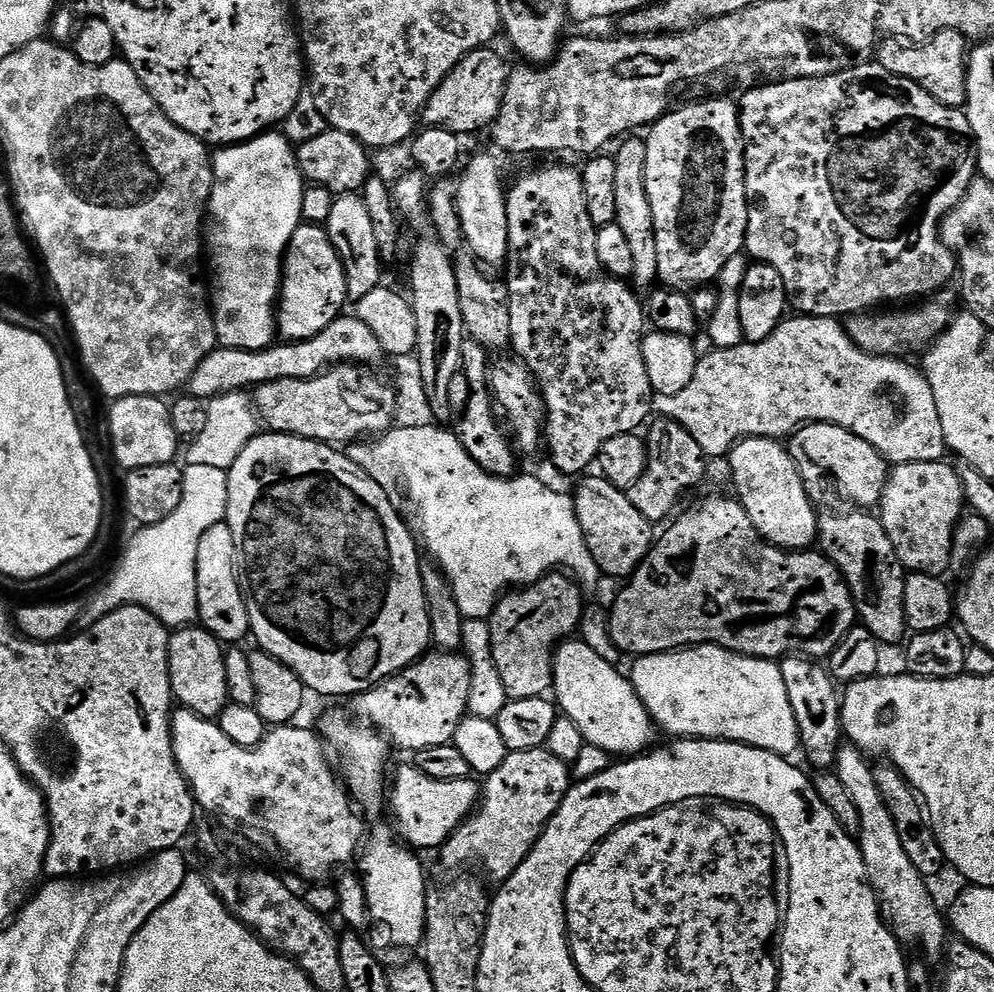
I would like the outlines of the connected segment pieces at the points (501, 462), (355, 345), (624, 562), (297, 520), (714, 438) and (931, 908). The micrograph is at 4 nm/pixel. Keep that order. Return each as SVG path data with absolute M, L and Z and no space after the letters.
M465 339L462 346L462 358L464 359L462 376L463 379L468 379L469 388L468 401L464 404L464 413L460 416L460 428L458 427L462 446L466 450L466 454L470 454L470 458L474 458L474 462L478 462L478 466L482 466L482 470L486 470L486 474L511 478L518 472L518 468L516 468L518 452L514 447L511 435L506 431L505 425L494 407L490 391L490 363L488 364L490 353L478 342Z
M341 314L322 334L314 334L309 340L276 342L270 348L262 350L238 350L237 348L216 347L210 355L202 358L198 370L189 378L186 392L189 396L197 396L210 401L216 396L254 390L266 382L278 382L298 378L308 380L311 376L319 376L321 372L345 362L361 366L376 366L386 353L374 336L370 326L362 322L355 314Z
M588 474L580 482L576 492L574 491L578 526L582 526L582 534L586 538L586 546L590 546L594 562L605 577L631 576L652 549L653 525L646 518L642 518L642 514L638 514L638 509L634 507L634 502L630 502L625 489L614 486L603 476Z
M264 430L238 454L228 473L228 515L226 523L234 534L234 542L242 565L242 587L244 601L248 607L248 627L251 639L256 639L259 651L278 658L303 682L309 693L321 692L324 696L348 696L370 690L376 684L381 684L390 676L395 676L404 668L415 664L421 656L429 651L432 644L432 627L428 603L422 582L421 549L413 529L404 525L398 509L392 505L393 497L366 470L362 470L354 462L350 462L347 451L339 447L323 444L320 440L307 440L301 436L291 436L285 432Z
M792 314L783 320L762 342L753 344L751 342L741 342L733 348L717 348L708 350L708 353L701 355L696 362L694 378L690 378L690 383L683 390L678 390L678 394L666 394L665 396L656 396L654 408L657 413L665 420L678 422L686 430L690 430L694 442L702 446L705 457L712 456L727 457L732 451L736 441L743 440L746 436L769 436L772 440L791 437L797 428L805 424L837 424L870 442L878 454L882 454L889 465L909 464L910 462L926 462L930 459L928 452L928 416L930 420L930 389L928 386L928 377L924 375L919 367L911 368L904 361L904 358L895 356L882 356L875 352L867 352L865 348L860 348L848 334L847 327L839 319L831 316L805 316L803 314Z
M855 746L841 747L836 753L835 774L842 778L842 786L846 786L850 798L854 798L854 806L858 806L860 853L868 871L868 881L876 891L876 901L880 903L880 915L901 945L913 944L921 948L925 952L923 955L928 958L939 952L941 955L950 936L945 913L940 911L927 893L925 877L920 876L910 858L906 858L906 850L902 850L902 842L898 838L898 829L894 827L894 818L890 818L890 810L886 810L886 802L878 790L878 782L874 782L872 770L869 757Z

